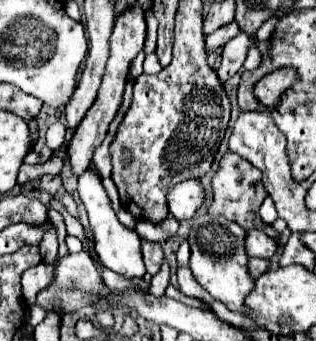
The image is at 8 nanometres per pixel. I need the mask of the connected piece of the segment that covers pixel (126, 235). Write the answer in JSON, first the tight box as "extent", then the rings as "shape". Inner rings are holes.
{"extent":[79,170,145,278],"shape":[[[91,170],[81,174],[79,178],[79,194],[81,200],[85,202],[85,208],[89,212],[89,224],[93,230],[93,240],[95,240],[95,252],[99,254],[99,260],[103,266],[109,270],[125,276],[125,278],[141,278],[145,274],[145,266],[141,260],[141,238],[137,236],[135,230],[127,230],[115,216],[111,202],[107,198],[107,192],[101,184],[101,178],[97,178]]]}

